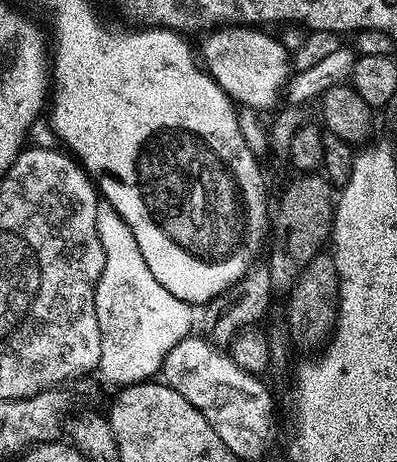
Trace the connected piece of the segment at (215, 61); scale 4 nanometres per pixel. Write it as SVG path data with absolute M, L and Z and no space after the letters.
M216 27L204 37L198 53L202 58L203 68L222 87L222 91L240 105L249 105L259 111L265 111L281 100L282 90L290 78L290 53L284 50L268 33L263 33L260 27Z

